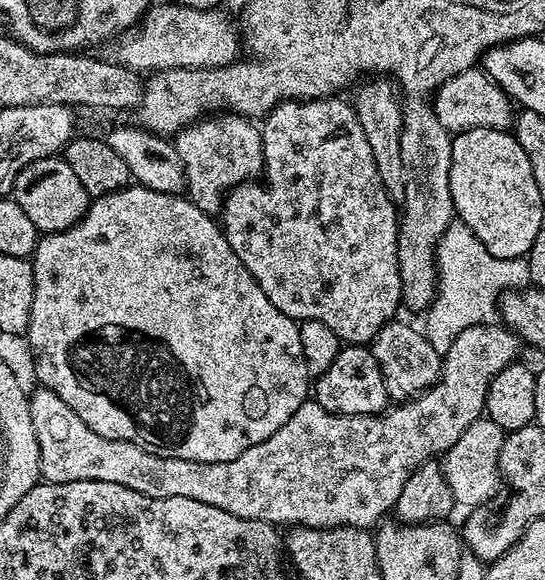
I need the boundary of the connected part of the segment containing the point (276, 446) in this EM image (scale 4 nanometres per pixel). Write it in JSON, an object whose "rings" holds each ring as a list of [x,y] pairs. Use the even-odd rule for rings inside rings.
{"rings":[[[503,324],[471,326],[458,332],[454,344],[450,344],[448,351],[442,355],[440,378],[437,382],[429,390],[417,394],[415,398],[389,405],[388,409],[383,410],[380,414],[335,414],[334,412],[326,412],[326,408],[322,408],[315,400],[306,401],[298,408],[298,412],[294,412],[294,416],[290,416],[290,420],[286,420],[286,424],[282,424],[282,428],[278,428],[278,432],[274,432],[274,436],[262,440],[262,444],[254,444],[254,448],[246,448],[246,452],[242,452],[242,456],[234,456],[234,460],[226,460],[225,462],[195,462],[194,460],[167,458],[166,456],[158,456],[154,452],[146,452],[146,448],[138,448],[138,444],[130,444],[126,440],[110,440],[106,436],[98,436],[98,432],[94,432],[94,428],[90,428],[86,424],[86,420],[82,420],[82,416],[78,416],[78,412],[74,412],[74,408],[70,408],[70,404],[66,404],[66,400],[62,400],[62,396],[58,396],[48,387],[40,386],[29,395],[29,402],[31,404],[31,423],[34,424],[39,444],[41,477],[47,482],[106,480],[110,484],[122,484],[122,488],[134,488],[134,492],[142,492],[142,496],[154,496],[155,498],[186,496],[186,500],[202,500],[202,504],[214,504],[214,508],[222,508],[222,512],[234,512],[234,516],[270,522],[277,528],[353,526],[359,530],[368,530],[385,521],[395,511],[396,501],[398,496],[402,496],[402,488],[406,484],[406,480],[410,480],[410,476],[421,464],[433,461],[437,456],[443,455],[452,447],[454,440],[458,440],[458,436],[462,436],[462,432],[466,428],[470,428],[470,424],[474,424],[474,420],[482,417],[485,413],[484,405],[490,380],[494,380],[494,376],[498,376],[498,372],[502,372],[502,368],[506,368],[511,362],[515,362],[521,357],[520,349],[522,349],[520,339]]]}

